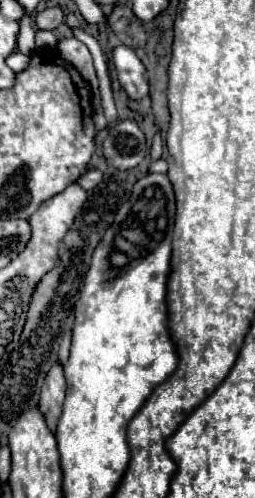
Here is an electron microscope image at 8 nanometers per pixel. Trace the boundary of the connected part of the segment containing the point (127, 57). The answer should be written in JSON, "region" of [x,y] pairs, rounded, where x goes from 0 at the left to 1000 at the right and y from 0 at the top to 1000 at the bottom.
{"region":[[[467,92],[443,104],[443,124],[459,137],[475,177],[498,185],[498,193],[514,201],[561,201],[584,189],[584,169],[561,153],[569,133],[537,116],[537,108],[498,92]]]}

